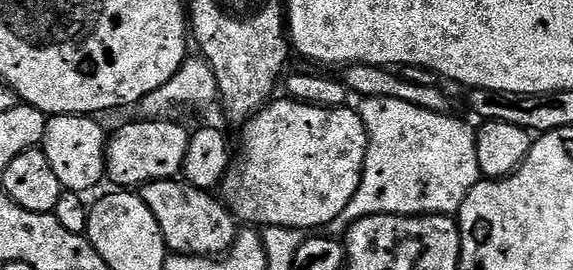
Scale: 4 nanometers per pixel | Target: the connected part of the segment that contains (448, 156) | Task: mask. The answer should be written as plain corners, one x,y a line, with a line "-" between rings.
373,97
372,99
364,99
358,104
357,110
359,116
363,118
363,124
367,130
367,152
365,153
365,165
361,173
361,185
357,185
357,193
353,193
353,201
349,201
349,205
345,205
345,209
341,209
341,213
329,225
329,231
332,236
346,236
347,231
357,221
361,221
361,217
373,217
374,215
449,215
454,216
465,201
465,197
469,197
469,189
473,189
473,185
477,185
481,178
479,174
479,166
477,165
477,141
475,140
476,128
470,127
463,119
451,119
450,114
442,115
441,113
433,113
429,109
421,109
417,105
409,105
409,101
397,101
393,97

